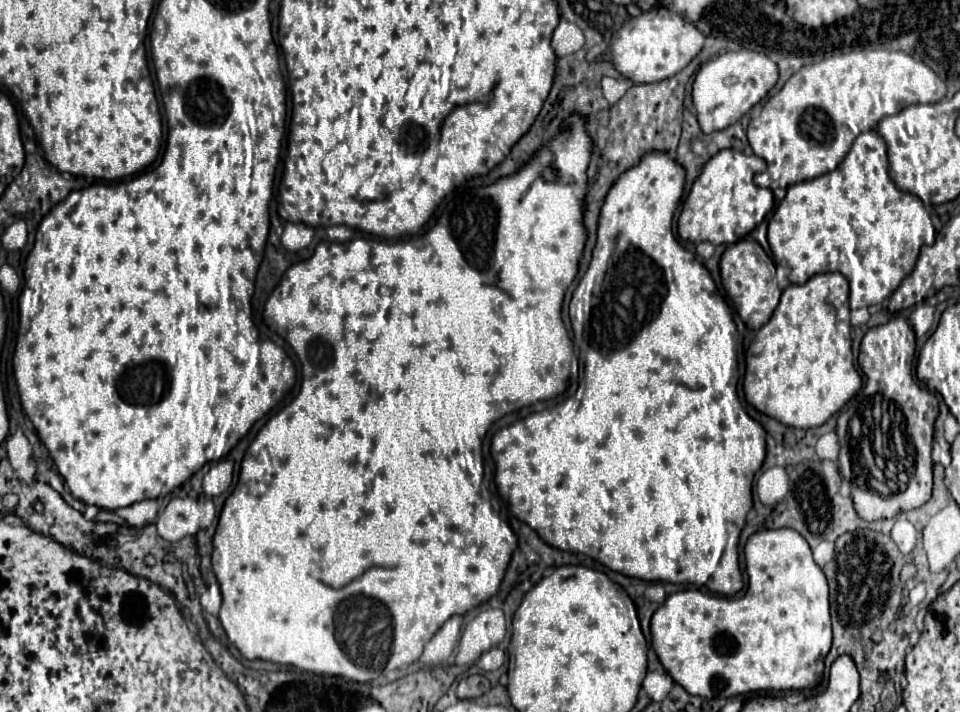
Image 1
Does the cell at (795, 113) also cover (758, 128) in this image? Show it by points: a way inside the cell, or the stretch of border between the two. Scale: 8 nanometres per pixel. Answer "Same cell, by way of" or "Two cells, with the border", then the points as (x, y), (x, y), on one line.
Same cell, by way of (776, 122)

